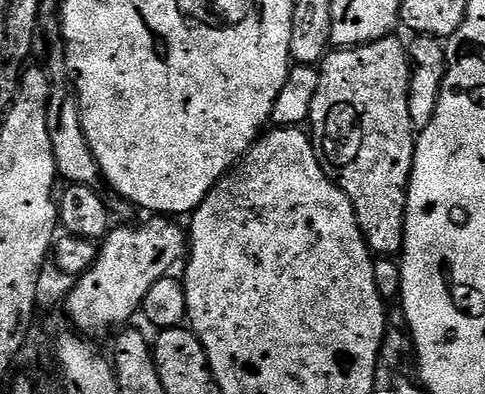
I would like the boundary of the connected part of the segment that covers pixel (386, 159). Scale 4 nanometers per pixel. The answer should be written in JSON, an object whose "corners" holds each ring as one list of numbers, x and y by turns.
{"corners":[[389,36,382,40,374,40,365,46,350,46,347,48,332,48,324,56,324,61,319,63,320,79,318,80,318,93,314,95,312,116,310,119,310,137,316,147,316,154,324,163,324,171,329,178,339,186,340,191,352,202,356,213,356,219,360,225,360,231,364,233,364,239,369,250,376,256,396,256,404,248,404,213,408,203,408,181,412,178,412,165,416,155,417,131,412,129,410,120,410,104,408,103,408,85,412,75,412,64,408,60,408,48,396,36]]}

